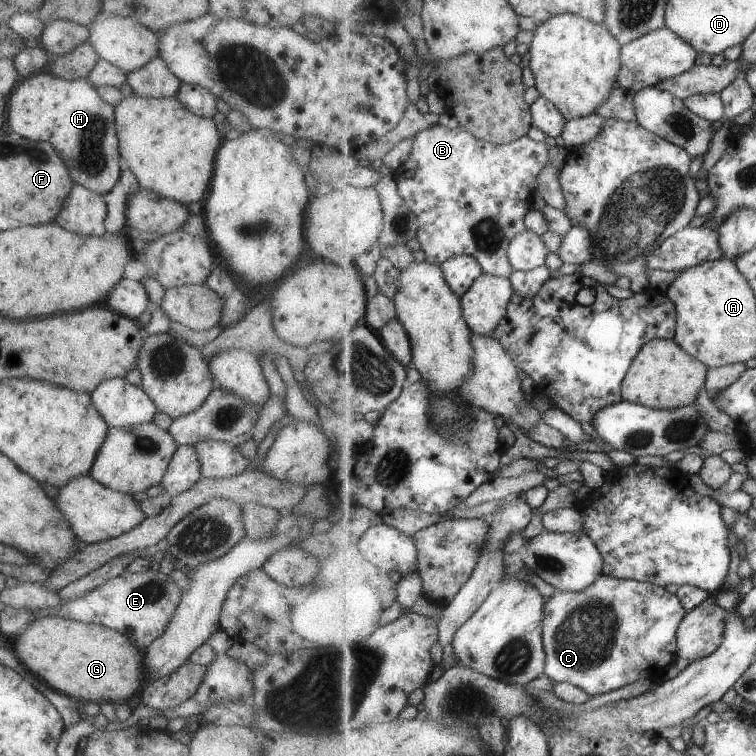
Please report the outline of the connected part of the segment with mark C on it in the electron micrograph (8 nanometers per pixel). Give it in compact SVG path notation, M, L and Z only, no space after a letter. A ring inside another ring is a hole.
M602 575L582 592L556 590L553 596L548 599L547 606L545 606L544 635L542 638L548 663L545 666L544 675L555 681L555 683L567 683L573 684L573 686L579 686L579 688L585 690L589 696L608 693L633 682L637 682L637 680L649 679L653 683L660 683L665 674L667 674L667 666L671 666L671 662L678 657L678 632L680 631L681 622L683 622L687 615L688 611L681 603L681 598L677 593L671 594L671 592L665 590L664 587L649 582L619 579L609 575Z

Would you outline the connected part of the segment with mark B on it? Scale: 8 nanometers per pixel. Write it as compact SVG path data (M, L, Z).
M439 125L430 126L414 134L411 139L413 139L413 151L404 163L405 166L401 168L403 174L396 174L396 182L399 184L399 194L403 196L403 200L407 202L409 208L411 208L417 216L419 229L416 232L416 239L420 242L421 250L426 256L425 261L430 264L443 265L445 260L448 260L451 256L459 254L468 255L473 256L481 264L484 272L493 274L494 276L501 276L502 278L510 278L515 271L513 270L513 266L509 264L507 248L509 248L513 236L516 236L519 232L526 231L525 216L532 210L532 195L537 188L537 178L539 178L541 170L543 170L543 168L547 166L547 162L549 162L550 147L544 142L535 142L535 140L531 140L529 136L523 136L519 138L519 140L507 144L493 144L476 138L471 132L468 132L461 126L454 130L449 130L449 128L444 128Z

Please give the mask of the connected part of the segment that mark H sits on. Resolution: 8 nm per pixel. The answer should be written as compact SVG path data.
M48 71L29 75L17 86L7 105L7 124L18 136L49 144L61 158L69 178L92 192L109 193L120 178L120 154L114 108L101 101L86 79L62 80Z

